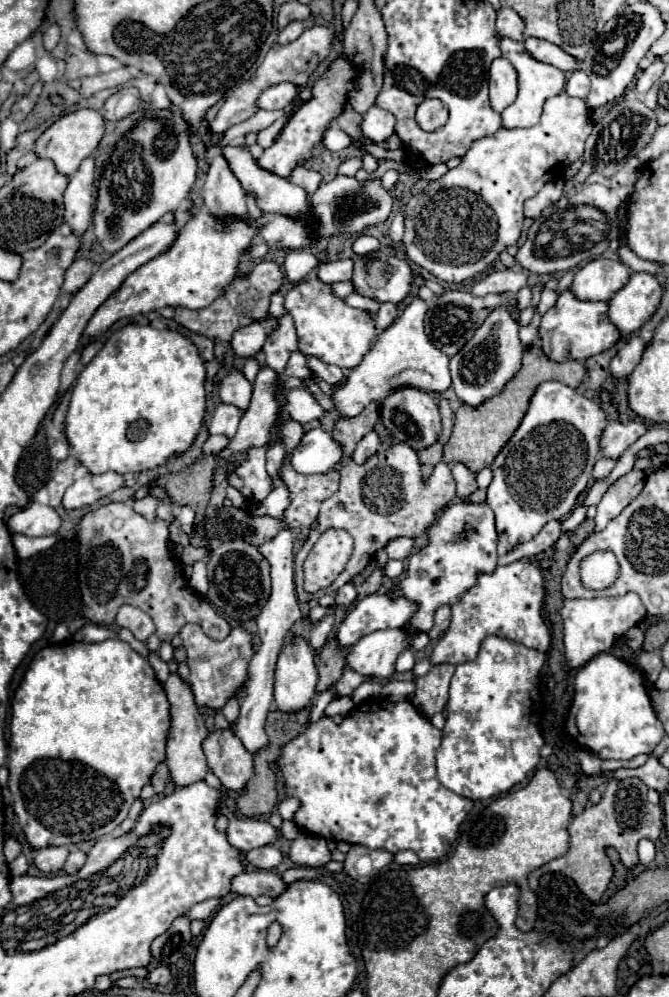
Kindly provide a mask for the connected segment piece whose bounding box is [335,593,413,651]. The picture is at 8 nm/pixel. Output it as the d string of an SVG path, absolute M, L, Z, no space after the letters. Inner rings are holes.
M373 593L361 601L357 601L355 609L347 613L347 617L341 621L335 637L337 643L343 651L347 651L355 641L359 641L361 637L379 631L379 629L401 629L405 625L405 619L409 619L409 615L413 615L413 603L405 603L405 599L389 599L389 595L385 593Z

